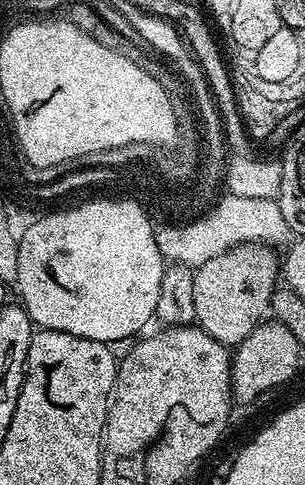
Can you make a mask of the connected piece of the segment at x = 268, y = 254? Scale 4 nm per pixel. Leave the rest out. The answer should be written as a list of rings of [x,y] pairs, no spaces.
[[[242,243],[239,247],[232,247],[230,251],[219,253],[219,257],[211,257],[211,261],[196,268],[193,272],[196,326],[202,327],[220,343],[242,343],[258,323],[266,318],[273,301],[273,292],[279,286],[279,255],[273,251],[276,250],[269,245]]]

